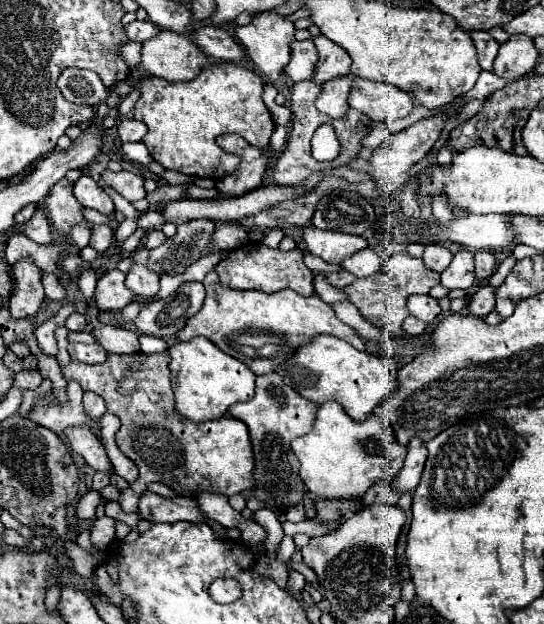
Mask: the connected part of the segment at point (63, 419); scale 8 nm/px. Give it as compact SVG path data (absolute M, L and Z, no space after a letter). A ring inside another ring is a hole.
M74 380L69 381L66 392L69 400L65 404L33 406L31 412L27 414L27 418L37 422L39 426L45 426L45 428L53 430L55 434L61 434L63 430L67 430L71 426L89 428L93 432L97 422L91 420L89 414L83 410L82 397L84 391L79 383Z

